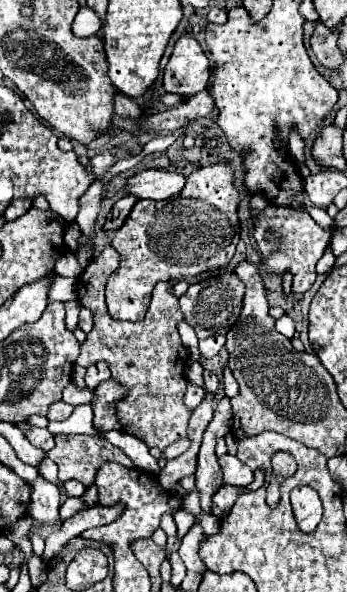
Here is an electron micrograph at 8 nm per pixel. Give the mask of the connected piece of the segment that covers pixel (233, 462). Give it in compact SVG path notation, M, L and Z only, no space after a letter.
M224 454L218 458L218 464L222 468L222 474L224 474L224 484L234 484L234 486L246 486L254 480L254 474L252 470L242 464L236 456L230 456L230 454Z

